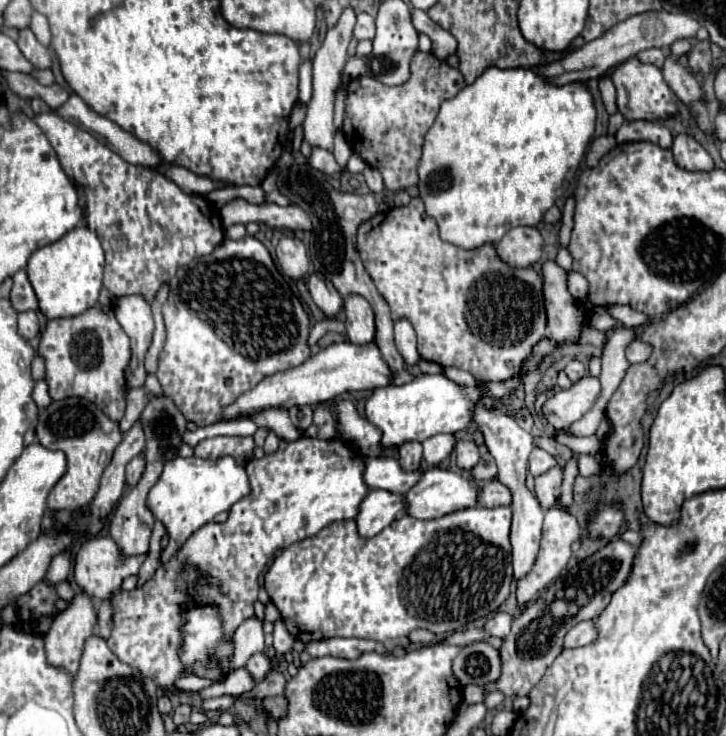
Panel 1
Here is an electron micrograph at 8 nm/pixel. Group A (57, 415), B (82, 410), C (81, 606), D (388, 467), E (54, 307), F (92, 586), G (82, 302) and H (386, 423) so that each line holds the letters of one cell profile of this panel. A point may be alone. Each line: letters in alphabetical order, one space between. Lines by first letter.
A B
C
D
E G
F
H

